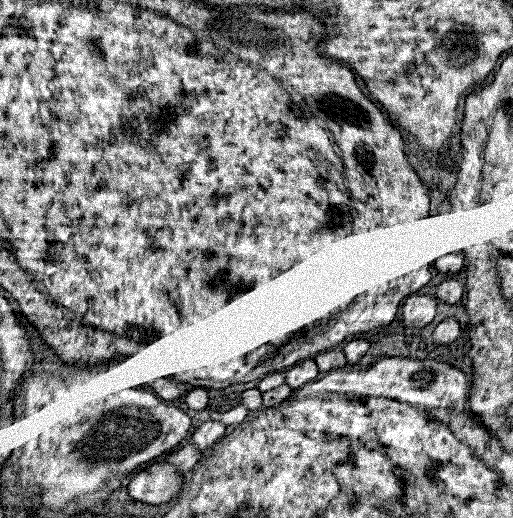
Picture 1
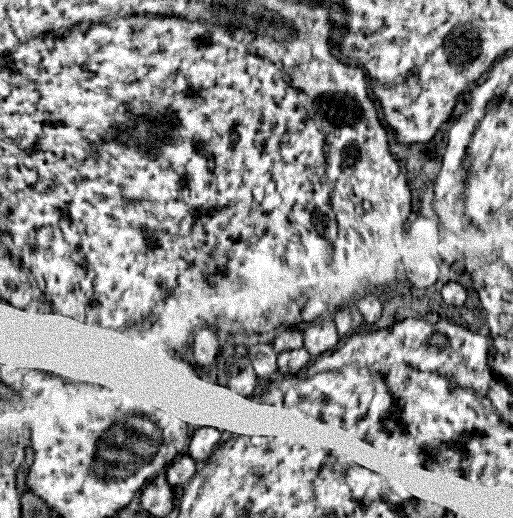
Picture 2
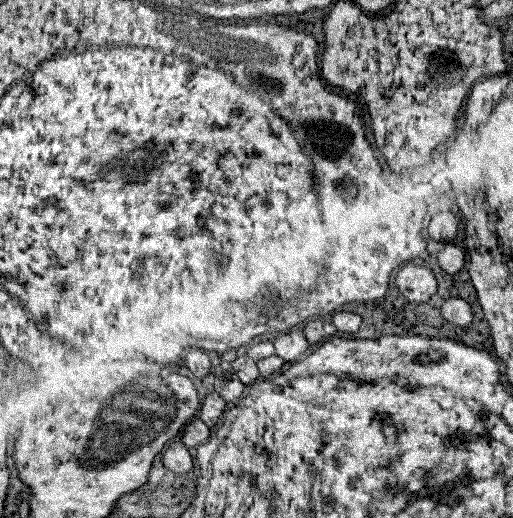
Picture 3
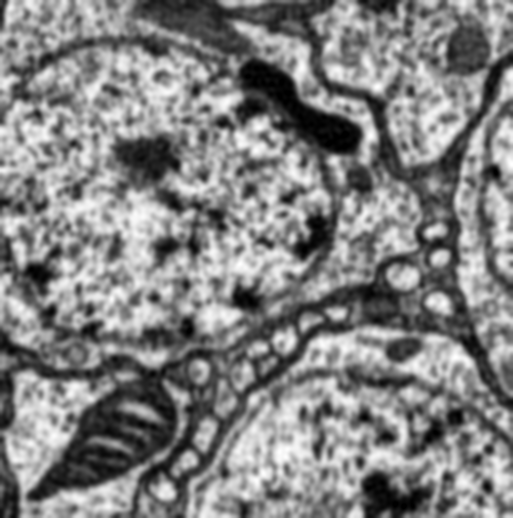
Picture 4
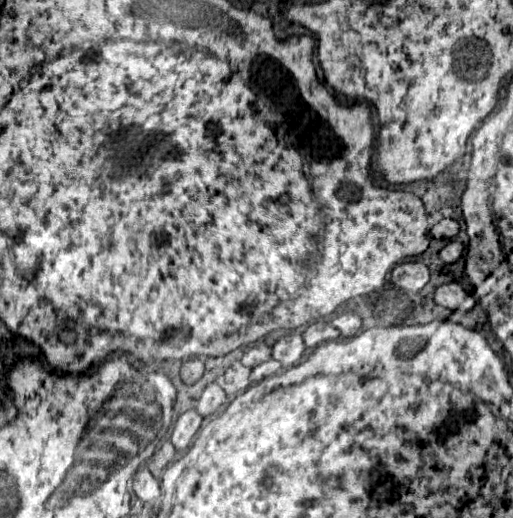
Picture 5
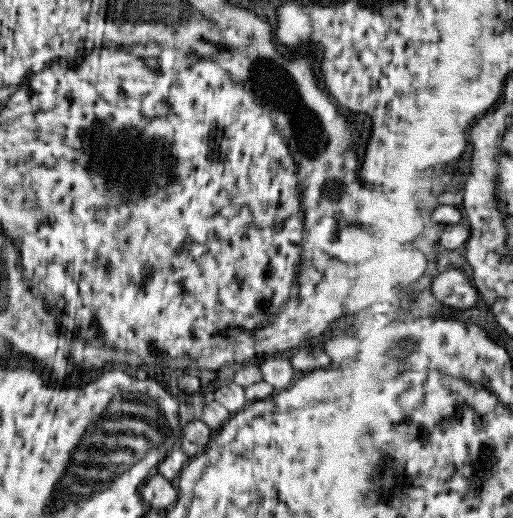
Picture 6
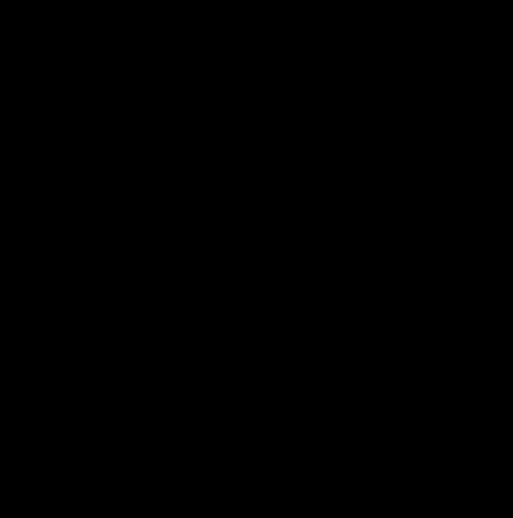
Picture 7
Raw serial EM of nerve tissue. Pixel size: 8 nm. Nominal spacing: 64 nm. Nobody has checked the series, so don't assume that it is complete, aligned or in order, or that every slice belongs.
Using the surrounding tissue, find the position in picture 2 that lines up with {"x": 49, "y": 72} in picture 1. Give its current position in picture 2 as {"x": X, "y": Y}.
{"x": 33, "y": 95}

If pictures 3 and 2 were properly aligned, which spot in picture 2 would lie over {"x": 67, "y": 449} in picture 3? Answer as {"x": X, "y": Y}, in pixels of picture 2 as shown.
{"x": 68, "y": 469}

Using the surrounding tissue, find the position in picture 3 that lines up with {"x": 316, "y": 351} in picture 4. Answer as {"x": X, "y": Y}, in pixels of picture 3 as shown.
{"x": 324, "y": 358}

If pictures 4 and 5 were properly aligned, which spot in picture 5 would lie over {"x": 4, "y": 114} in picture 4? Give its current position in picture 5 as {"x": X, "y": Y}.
{"x": 0, "y": 108}

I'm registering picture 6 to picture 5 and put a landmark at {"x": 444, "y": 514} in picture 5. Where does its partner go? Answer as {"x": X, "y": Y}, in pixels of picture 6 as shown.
{"x": 451, "y": 503}

